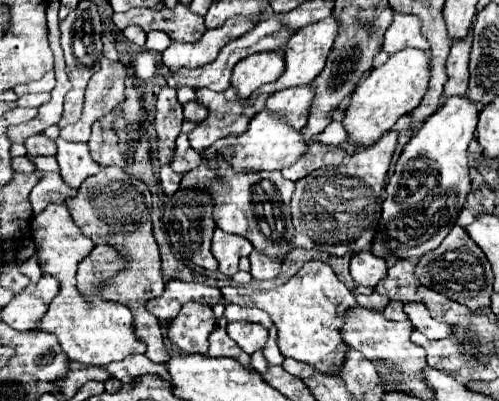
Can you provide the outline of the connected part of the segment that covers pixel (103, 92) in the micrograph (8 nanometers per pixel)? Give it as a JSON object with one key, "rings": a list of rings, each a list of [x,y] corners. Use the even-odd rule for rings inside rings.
{"rings":[[[103,57],[99,61],[99,69],[87,85],[83,115],[77,123],[63,127],[59,137],[67,141],[89,141],[93,121],[111,113],[113,107],[125,99],[125,79],[129,77],[129,73],[129,65]]]}

